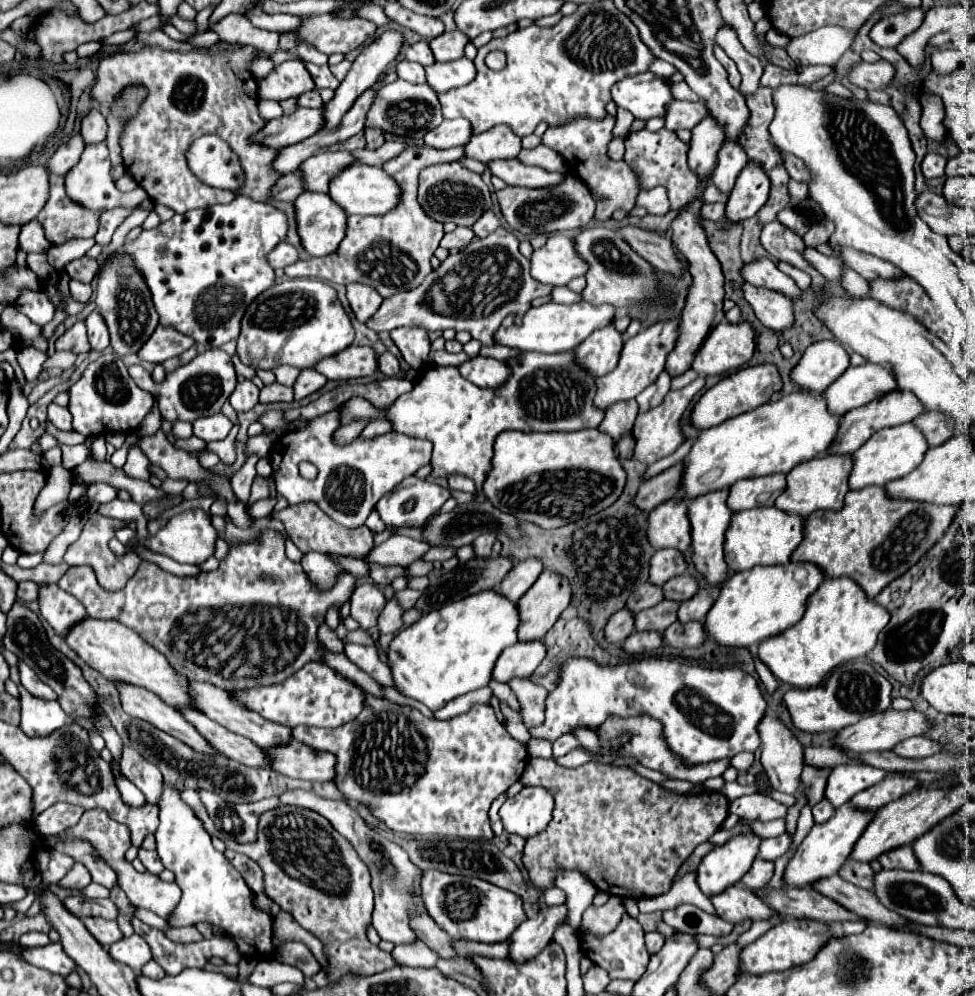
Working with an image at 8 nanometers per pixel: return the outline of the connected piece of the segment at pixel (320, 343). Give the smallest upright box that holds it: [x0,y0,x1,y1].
[237,278,355,370]

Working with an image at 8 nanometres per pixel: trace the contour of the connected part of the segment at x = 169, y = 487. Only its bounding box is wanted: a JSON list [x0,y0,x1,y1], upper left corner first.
[161,478,187,494]

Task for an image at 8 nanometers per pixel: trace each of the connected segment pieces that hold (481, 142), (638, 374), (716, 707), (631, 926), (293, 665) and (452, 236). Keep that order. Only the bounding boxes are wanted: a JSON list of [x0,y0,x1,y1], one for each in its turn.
[[465,124,521,164],[595,320,679,410],[529,658,767,764],[579,914,649,980],[57,532,355,690],[441,226,475,250]]

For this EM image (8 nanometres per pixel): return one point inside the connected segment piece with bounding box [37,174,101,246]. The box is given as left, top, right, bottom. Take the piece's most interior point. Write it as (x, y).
(61, 220)

